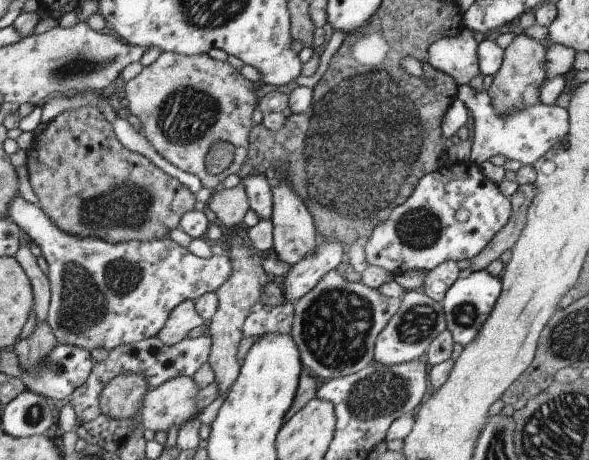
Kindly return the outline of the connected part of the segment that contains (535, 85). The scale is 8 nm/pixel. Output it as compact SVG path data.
M516 34L511 43L503 49L500 69L492 76L492 83L486 90L491 106L497 114L507 114L513 110L539 104L539 86L545 80L545 43L527 38L526 34Z

